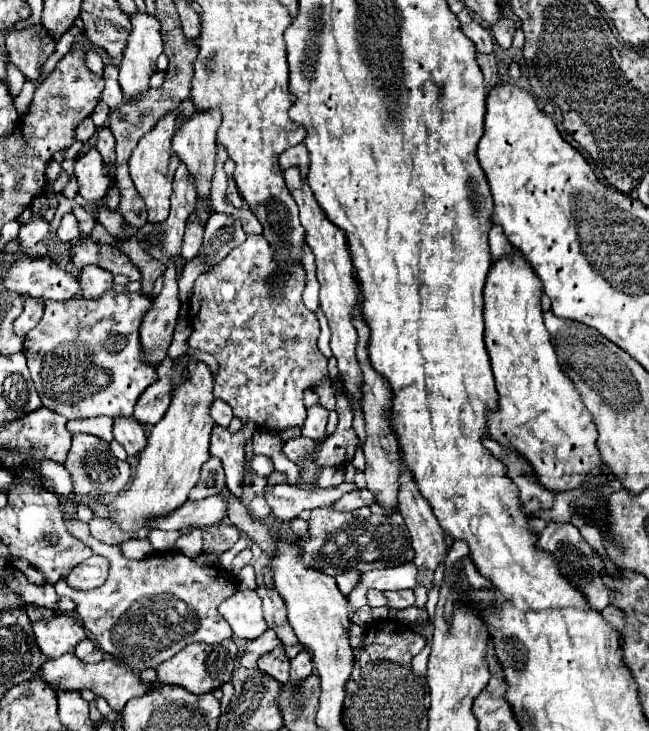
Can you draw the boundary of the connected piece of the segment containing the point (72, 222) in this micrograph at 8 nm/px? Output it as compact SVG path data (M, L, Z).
M73 213L63 215L61 225L59 225L59 229L57 229L57 237L59 237L63 243L69 243L69 241L73 241L75 237L79 237L79 223L77 223L77 217L75 217Z

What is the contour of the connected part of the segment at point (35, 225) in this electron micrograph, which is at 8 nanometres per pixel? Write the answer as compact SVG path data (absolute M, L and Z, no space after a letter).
M35 217L31 219L29 223L21 225L21 231L19 231L19 241L21 241L21 247L23 251L31 249L37 241L49 237L49 221L43 219L43 217Z

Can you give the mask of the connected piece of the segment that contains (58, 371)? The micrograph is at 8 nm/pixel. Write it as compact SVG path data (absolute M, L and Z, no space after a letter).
M105 291L97 299L73 297L67 301L47 301L45 313L35 329L25 337L23 353L31 371L33 383L45 407L55 409L65 419L85 419L95 415L133 415L133 407L139 395L157 379L155 365L145 361L145 351L139 339L139 325L145 311L151 309L151 301L139 293L117 293Z

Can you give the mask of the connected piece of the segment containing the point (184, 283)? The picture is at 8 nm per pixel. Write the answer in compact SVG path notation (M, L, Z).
M211 213L207 225L205 225L205 237L199 255L185 263L181 277L179 277L179 291L181 299L189 297L189 291L195 283L195 279L207 271L211 265L217 265L221 259L227 257L231 249L245 243L245 231L241 227L241 221L233 215L225 213Z

